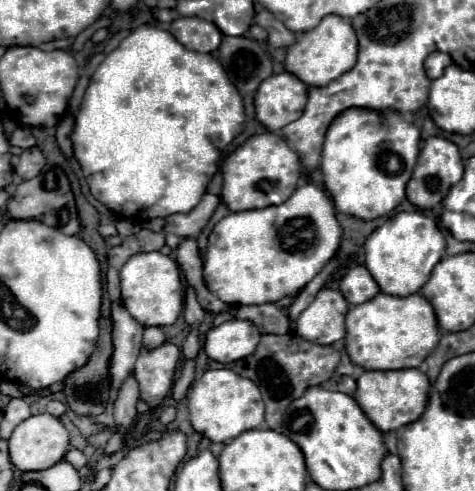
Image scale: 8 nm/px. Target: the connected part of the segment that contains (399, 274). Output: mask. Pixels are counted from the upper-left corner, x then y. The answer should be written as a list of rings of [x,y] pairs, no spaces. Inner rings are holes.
[[[399,212],[383,226],[373,230],[365,240],[365,266],[377,280],[381,292],[393,296],[409,296],[421,290],[429,280],[433,266],[445,254],[445,238],[435,220],[419,212]]]

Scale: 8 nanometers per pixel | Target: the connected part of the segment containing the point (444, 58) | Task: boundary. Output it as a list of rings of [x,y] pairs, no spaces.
[[[431,52],[425,60],[425,72],[431,80],[441,76],[441,72],[451,64],[451,56],[445,52]]]

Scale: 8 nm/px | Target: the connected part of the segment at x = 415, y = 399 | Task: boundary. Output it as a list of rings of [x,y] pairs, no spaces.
[[[409,368],[401,372],[363,372],[357,378],[355,400],[361,406],[361,410],[367,414],[367,418],[381,432],[389,432],[415,422],[423,414],[427,406],[429,386],[431,386],[429,378],[417,368]]]

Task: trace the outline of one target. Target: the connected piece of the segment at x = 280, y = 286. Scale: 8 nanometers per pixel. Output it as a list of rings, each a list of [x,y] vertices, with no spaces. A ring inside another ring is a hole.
[[[303,184],[303,186],[299,186],[293,192],[293,196],[287,202],[283,202],[279,206],[269,206],[269,208],[261,208],[261,210],[231,212],[219,224],[215,224],[213,232],[209,234],[209,248],[207,248],[207,254],[205,254],[205,284],[225,304],[265,304],[265,302],[277,302],[277,300],[281,300],[285,296],[295,296],[309,280],[313,280],[313,276],[335,256],[335,252],[339,248],[339,242],[341,242],[341,226],[339,226],[339,222],[335,218],[335,210],[333,210],[331,200],[325,196],[325,192],[321,192],[321,188],[317,188],[313,184]]]

